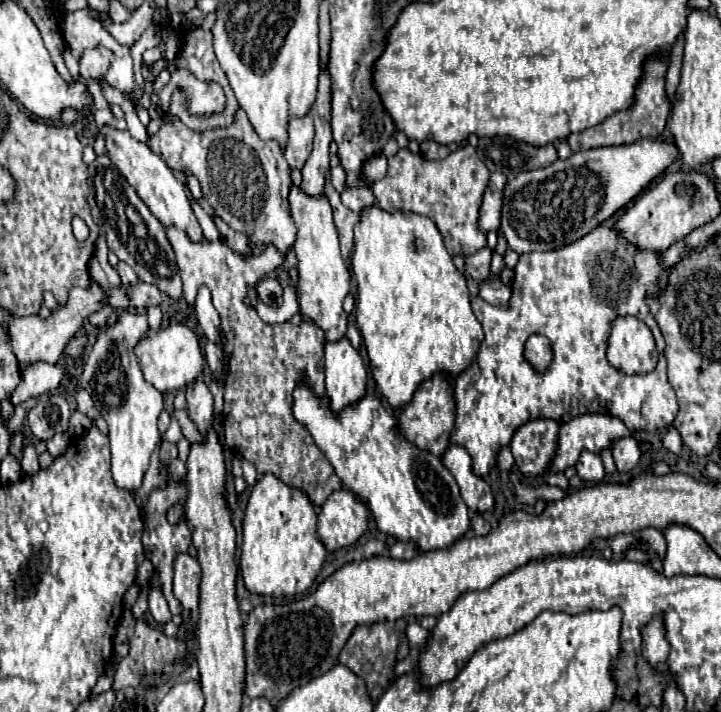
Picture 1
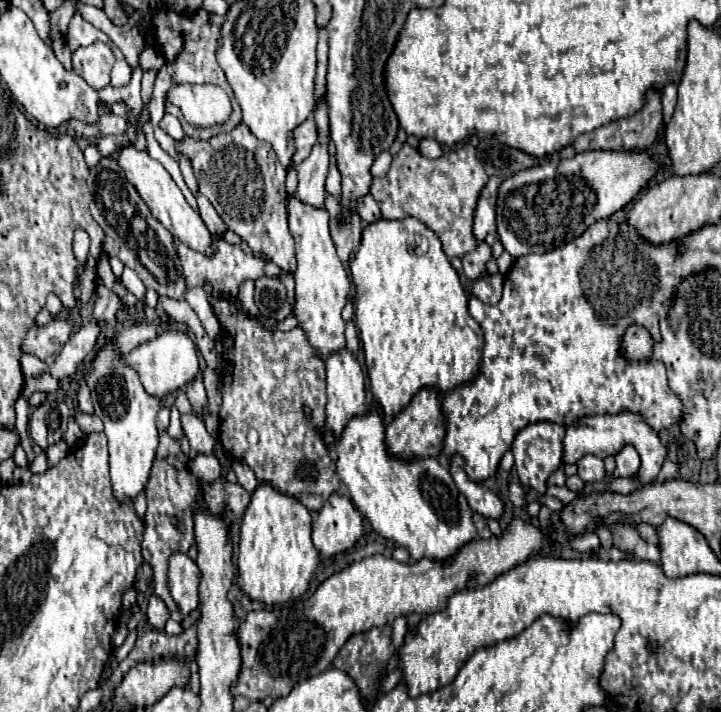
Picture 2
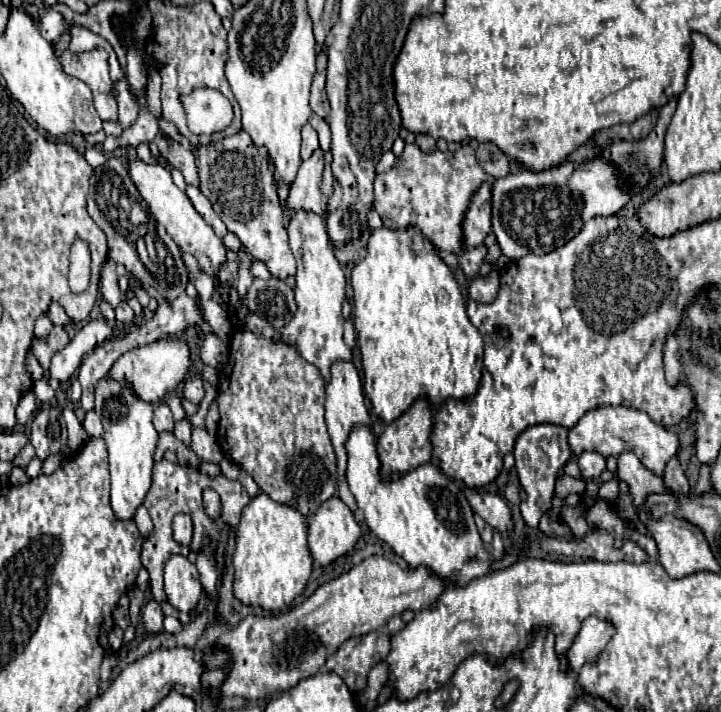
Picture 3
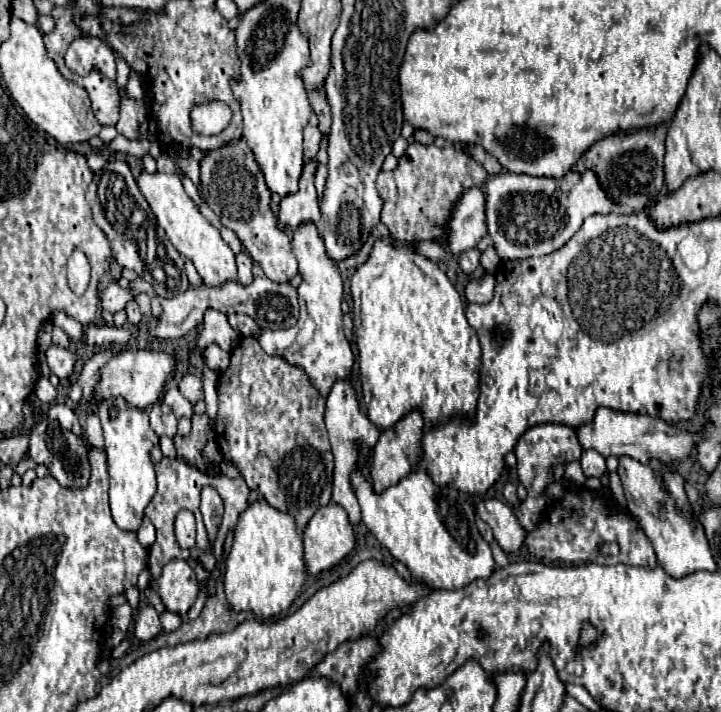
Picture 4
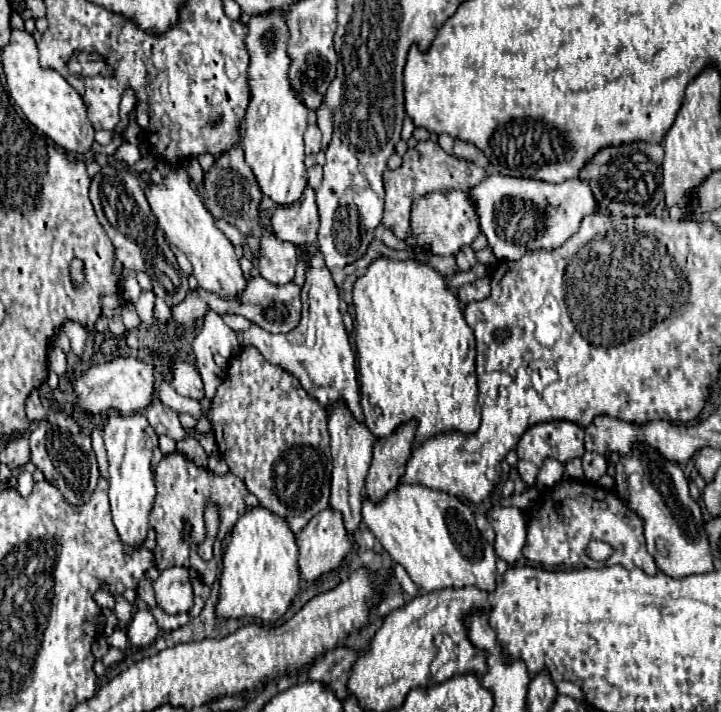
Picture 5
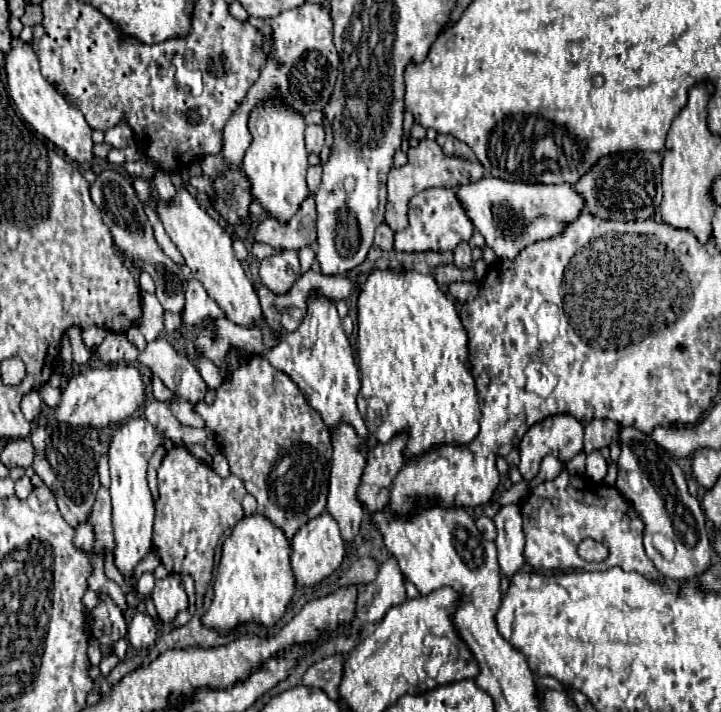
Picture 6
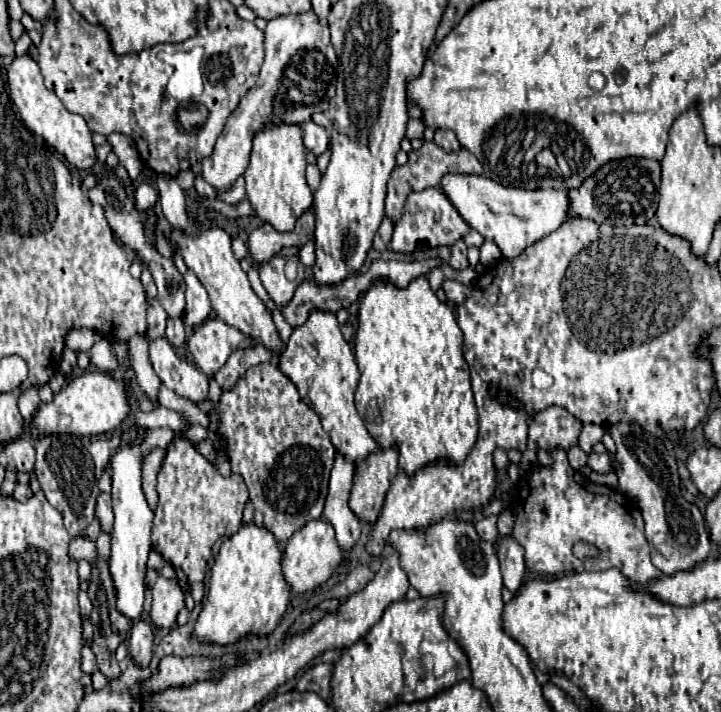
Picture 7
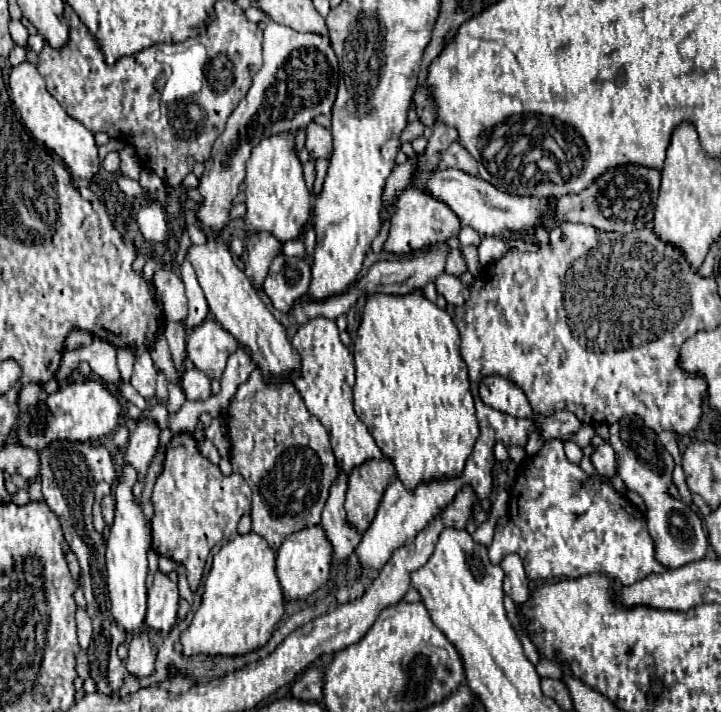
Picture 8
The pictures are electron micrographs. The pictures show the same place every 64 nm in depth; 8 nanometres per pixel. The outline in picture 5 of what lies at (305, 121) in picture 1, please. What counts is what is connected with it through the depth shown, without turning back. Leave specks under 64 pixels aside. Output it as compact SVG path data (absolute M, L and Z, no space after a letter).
M308 126L304 134L304 144L306 144L306 154L318 154L320 152L320 128L318 126Z

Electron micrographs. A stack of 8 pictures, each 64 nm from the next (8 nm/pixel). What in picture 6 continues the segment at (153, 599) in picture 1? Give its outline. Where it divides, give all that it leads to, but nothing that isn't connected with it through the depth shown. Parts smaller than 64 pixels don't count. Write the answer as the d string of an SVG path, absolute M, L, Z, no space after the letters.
M136 614L128 626L128 642L132 646L150 646L156 640L156 624L148 614Z

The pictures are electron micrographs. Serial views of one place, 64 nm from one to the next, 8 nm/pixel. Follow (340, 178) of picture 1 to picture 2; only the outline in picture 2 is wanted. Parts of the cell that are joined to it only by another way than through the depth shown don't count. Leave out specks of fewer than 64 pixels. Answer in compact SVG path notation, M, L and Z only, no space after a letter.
M330 166L328 176L326 176L326 192L334 198L340 196L340 172L336 166Z

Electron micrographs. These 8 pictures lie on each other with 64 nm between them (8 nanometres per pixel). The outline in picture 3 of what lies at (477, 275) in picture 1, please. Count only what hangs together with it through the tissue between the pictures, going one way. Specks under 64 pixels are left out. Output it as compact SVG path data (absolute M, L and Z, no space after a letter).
M478 246L478 248L472 248L472 250L464 250L458 256L458 262L460 262L464 274L466 276L476 276L480 264L484 262L484 256L486 256L486 248L484 246Z

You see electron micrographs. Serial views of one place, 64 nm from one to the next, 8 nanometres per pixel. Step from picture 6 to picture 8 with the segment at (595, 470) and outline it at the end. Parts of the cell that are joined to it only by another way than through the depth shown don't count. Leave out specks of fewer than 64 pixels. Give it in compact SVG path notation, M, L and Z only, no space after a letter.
M604 442L602 446L598 446L592 454L592 464L596 468L596 472L600 476L614 476L616 474L616 456L614 456L614 448Z

